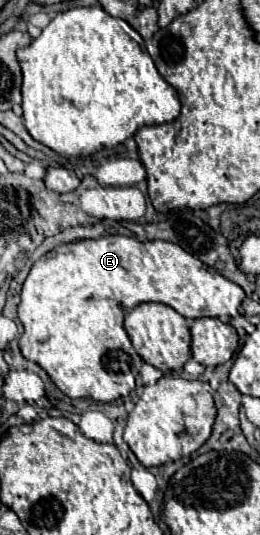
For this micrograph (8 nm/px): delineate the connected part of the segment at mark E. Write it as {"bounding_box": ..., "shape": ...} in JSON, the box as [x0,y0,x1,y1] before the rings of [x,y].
{"bounding_box":[18,235,244,403],"shape":[[[106,235],[102,239],[66,243],[40,257],[22,285],[18,319],[24,325],[24,333],[20,337],[20,351],[24,359],[38,363],[64,395],[108,403],[126,397],[134,389],[134,379],[142,365],[122,325],[126,311],[138,303],[156,301],[170,305],[186,319],[216,317],[226,320],[239,313],[244,298],[242,287],[170,241],[142,243],[124,235]]]}

